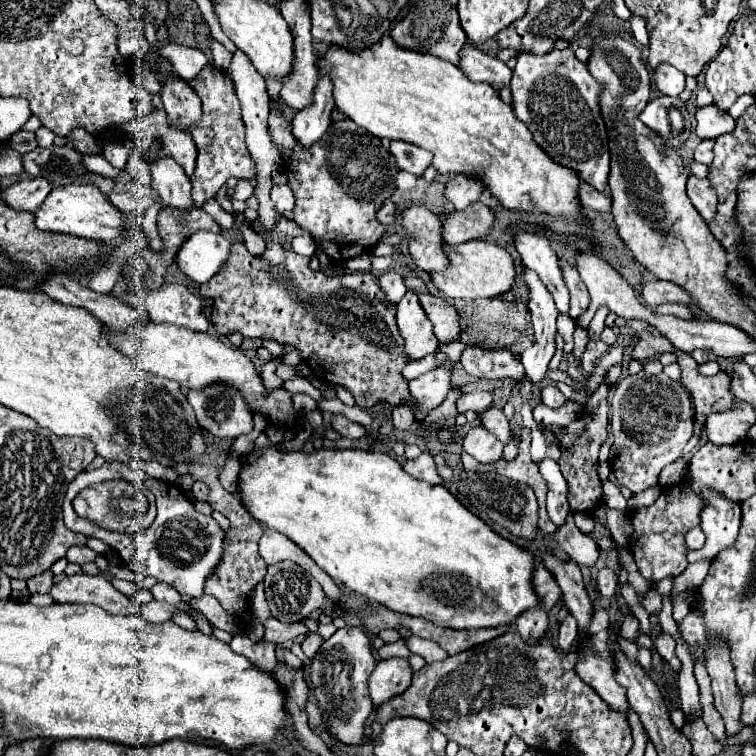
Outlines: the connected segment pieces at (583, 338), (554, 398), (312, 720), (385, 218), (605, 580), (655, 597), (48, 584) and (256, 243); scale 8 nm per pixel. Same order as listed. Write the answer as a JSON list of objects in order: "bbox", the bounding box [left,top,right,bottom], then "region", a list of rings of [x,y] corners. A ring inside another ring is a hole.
[{"bbox":[573,327,589,359],"region":[[[577,327],[577,329],[575,329],[575,333],[573,333],[573,339],[575,339],[575,349],[573,349],[573,355],[575,355],[577,359],[581,359],[583,351],[585,351],[585,345],[589,343],[587,329],[583,329],[583,327]]]},{"bbox":[541,383,567,407],"region":[[[547,383],[547,385],[543,387],[543,391],[541,391],[541,401],[543,401],[547,407],[561,407],[567,399],[565,399],[565,395],[557,389],[555,383]]]},{"bbox":[305,697,323,729],"region":[[[311,697],[311,699],[307,701],[307,705],[305,705],[307,721],[309,721],[309,727],[311,727],[311,729],[317,729],[317,727],[323,725],[323,715],[321,715],[321,711],[319,711],[319,707],[317,707],[315,703],[317,703],[317,701]]]},{"bbox":[377,201,395,225],"region":[[[385,201],[381,205],[381,209],[377,209],[377,221],[381,221],[383,225],[391,225],[395,221],[395,205],[393,201]]]},{"bbox":[597,567,617,597],"region":[[[603,567],[597,575],[597,589],[601,593],[601,597],[613,597],[615,589],[617,589],[617,581],[615,581],[615,573],[607,567]]]},{"bbox":[637,589,661,615],"region":[[[651,589],[647,595],[637,593],[637,597],[639,597],[639,603],[647,609],[649,615],[657,615],[661,611],[661,595],[659,595],[657,589]]]},{"bbox":[27,571,53,593],"region":[[[45,571],[41,575],[27,579],[29,593],[49,593],[51,587],[53,587],[53,573],[51,571]]]},{"bbox":[235,215,265,257],"region":[[[237,215],[235,225],[237,225],[239,231],[243,233],[243,239],[245,239],[245,247],[247,247],[247,251],[249,251],[253,257],[261,257],[261,253],[265,251],[265,239],[259,237],[259,235],[257,235],[257,233],[245,223],[245,219],[243,219],[241,215]]]}]

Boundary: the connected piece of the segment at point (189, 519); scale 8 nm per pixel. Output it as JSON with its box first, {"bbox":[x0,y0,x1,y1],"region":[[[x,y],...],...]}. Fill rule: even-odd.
{"bbox":[63,461,225,597],"region":[[[107,461],[99,469],[83,471],[75,477],[75,481],[71,481],[63,501],[63,521],[67,525],[67,529],[71,529],[75,533],[83,533],[85,537],[97,537],[97,539],[105,542],[112,550],[119,553],[123,563],[129,569],[133,569],[139,577],[155,577],[157,581],[167,583],[173,589],[177,589],[179,593],[189,595],[189,597],[201,597],[203,595],[205,577],[211,575],[211,571],[215,569],[215,565],[223,557],[225,533],[213,517],[197,513],[193,509],[193,505],[179,493],[179,489],[175,485],[165,483],[165,481],[157,481],[157,479],[149,479],[141,471],[133,471],[131,467],[127,467],[125,463],[119,463],[119,461],[111,461],[111,463]],[[135,473],[139,473],[139,475],[133,483],[149,487],[151,493],[157,499],[157,517],[147,531],[133,533],[132,535],[113,533],[113,531],[97,529],[97,527],[93,527],[93,523],[77,517],[77,513],[73,511],[73,497],[81,489],[91,487],[95,483],[113,481],[113,479],[129,481],[129,477],[135,475]]]}

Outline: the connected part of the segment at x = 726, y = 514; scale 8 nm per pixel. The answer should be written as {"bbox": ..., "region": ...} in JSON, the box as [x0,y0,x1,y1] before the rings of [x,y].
{"bbox":[689,489,741,563],"region":[[[707,489],[701,491],[705,495],[705,511],[701,511],[701,529],[705,533],[705,545],[699,551],[689,551],[689,563],[699,559],[713,561],[715,555],[731,547],[737,539],[739,525],[741,525],[741,507],[731,499],[725,499],[719,491]]]}

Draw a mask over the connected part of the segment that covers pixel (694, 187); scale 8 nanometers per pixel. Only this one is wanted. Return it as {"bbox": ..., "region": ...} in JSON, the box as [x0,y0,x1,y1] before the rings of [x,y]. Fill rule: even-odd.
{"bbox":[687,175,717,223],"region":[[[691,175],[687,179],[687,197],[691,199],[693,207],[699,211],[699,215],[711,223],[713,215],[715,215],[715,207],[717,207],[717,195],[709,183],[709,179],[699,179],[695,175]]]}

